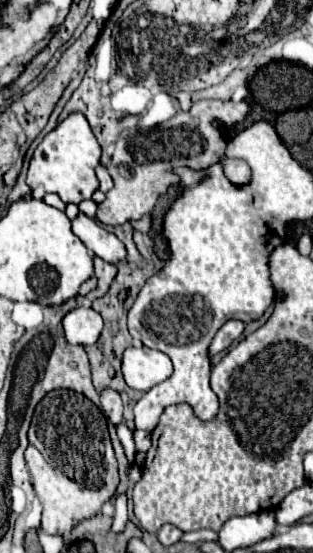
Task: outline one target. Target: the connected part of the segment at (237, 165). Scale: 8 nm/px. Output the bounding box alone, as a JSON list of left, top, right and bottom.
[224,160,250,184]

